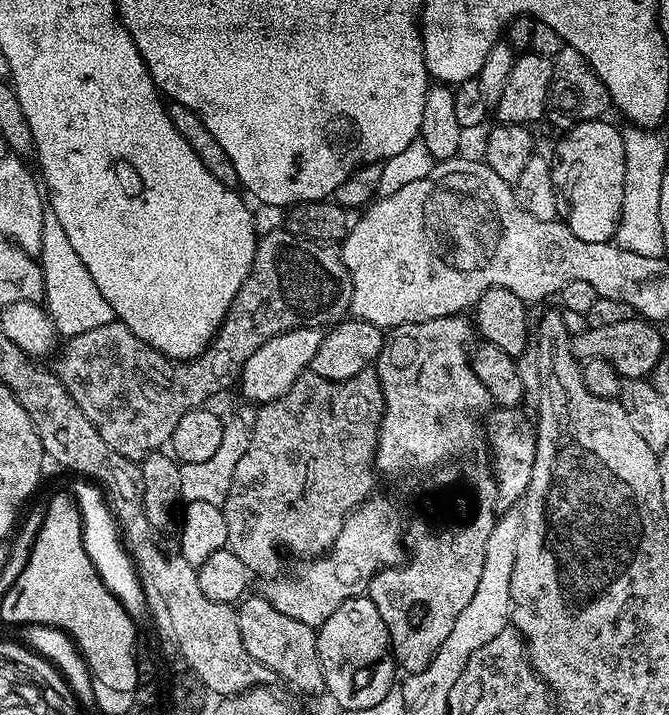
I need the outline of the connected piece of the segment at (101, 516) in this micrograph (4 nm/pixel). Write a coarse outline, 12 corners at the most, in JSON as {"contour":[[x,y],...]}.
{"contour":[[70,486],[84,549],[107,589],[142,630],[145,591],[103,491]]}

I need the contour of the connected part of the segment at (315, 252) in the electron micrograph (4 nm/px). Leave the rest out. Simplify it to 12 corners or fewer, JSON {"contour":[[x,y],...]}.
{"contour":[[256,241],[208,349],[171,360],[113,322],[54,371],[94,430],[141,461],[250,354],[352,307],[335,247]]}

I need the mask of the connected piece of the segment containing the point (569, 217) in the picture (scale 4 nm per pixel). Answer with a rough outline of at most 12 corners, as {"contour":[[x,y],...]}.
{"contour":[[567,129],[551,161],[559,219],[609,242],[626,186],[624,133]]}

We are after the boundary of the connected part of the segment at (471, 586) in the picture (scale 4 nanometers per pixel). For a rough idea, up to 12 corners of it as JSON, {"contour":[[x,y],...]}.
{"contour":[[405,563],[366,593],[395,663],[426,670],[478,578],[420,578]]}

